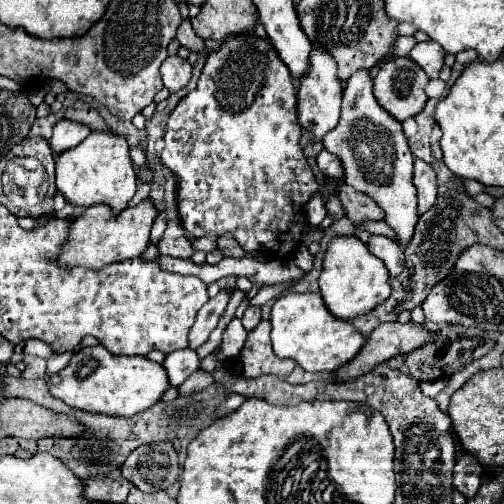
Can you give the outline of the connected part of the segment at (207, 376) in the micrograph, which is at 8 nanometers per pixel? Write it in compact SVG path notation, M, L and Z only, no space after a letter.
M199 370L199 372L193 372L181 386L179 386L179 394L191 394L191 392L199 392L207 386L213 384L213 372L205 372L205 370Z

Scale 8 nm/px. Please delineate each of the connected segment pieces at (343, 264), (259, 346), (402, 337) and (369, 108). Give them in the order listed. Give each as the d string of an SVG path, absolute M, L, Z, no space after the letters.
M335 236L329 242L329 248L323 258L323 270L319 276L321 296L327 304L327 308L333 312L333 316L341 320L351 320L359 314L365 314L373 310L377 304L389 298L391 294L391 282L389 274L383 268L381 260L373 256L365 242L361 242L357 236Z
M261 320L259 326L249 332L247 342L241 350L243 376L257 378L263 374L273 374L273 376L285 378L297 366L293 360L279 360L279 356L275 356L271 348L269 332L271 332L269 320Z
M413 320L405 324L383 322L367 338L363 352L359 352L347 366L339 368L335 376L339 376L341 380L349 380L349 378L353 380L397 354L407 354L413 352L415 348L421 348L423 344L431 344L435 336L437 330L431 330L425 324L415 324Z
M361 68L347 80L339 124L323 138L323 146L339 156L345 170L345 184L371 196L385 212L385 222L395 230L397 242L407 246L419 220L417 188L413 184L413 154L409 152L401 122L391 118L375 100L371 70Z

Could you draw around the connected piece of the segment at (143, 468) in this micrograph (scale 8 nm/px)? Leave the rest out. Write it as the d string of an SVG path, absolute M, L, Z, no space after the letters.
M169 440L141 444L127 456L121 472L141 492L167 490L179 476L179 456Z

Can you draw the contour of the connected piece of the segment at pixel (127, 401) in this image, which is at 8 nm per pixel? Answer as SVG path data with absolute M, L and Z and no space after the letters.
M101 344L75 352L71 362L49 378L49 390L71 408L109 416L135 416L161 400L167 384L167 372L161 364L145 356L115 356Z

